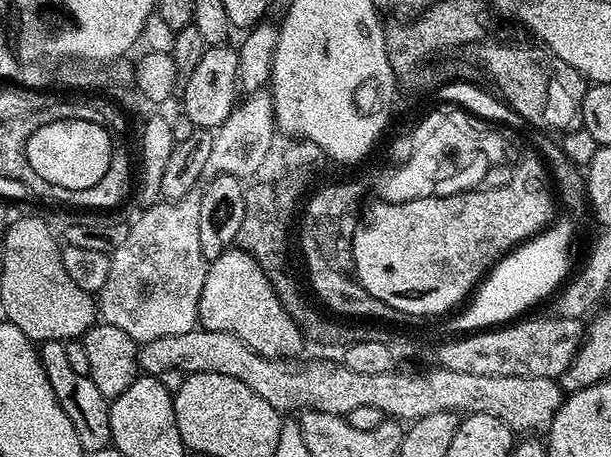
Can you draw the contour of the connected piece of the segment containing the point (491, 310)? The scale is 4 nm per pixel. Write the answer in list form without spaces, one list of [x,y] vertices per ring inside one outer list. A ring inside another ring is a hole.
[[[562,213],[545,230],[507,252],[474,289],[466,309],[454,321],[458,330],[455,332],[472,333],[513,322],[550,293],[555,294],[569,276],[570,249],[576,231],[578,224]]]

